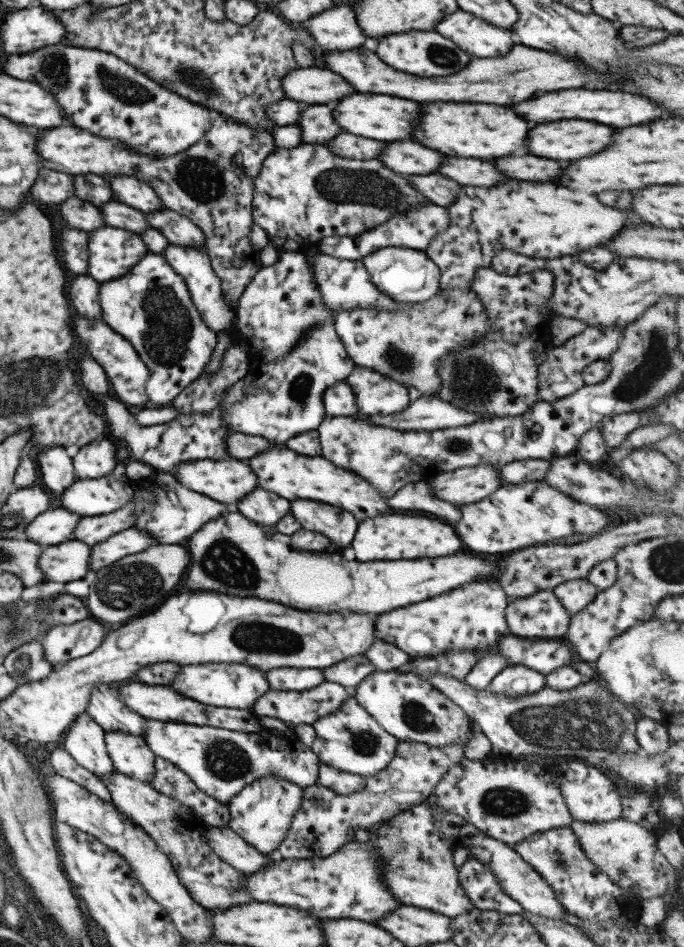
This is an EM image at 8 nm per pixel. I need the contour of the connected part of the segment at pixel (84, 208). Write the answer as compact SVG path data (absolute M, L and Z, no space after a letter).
M70 198L70 200L62 202L60 212L62 212L64 220L72 228L78 228L78 230L94 232L94 230L106 226L104 218L102 218L102 212L96 206L92 206L90 202L82 202L78 198Z

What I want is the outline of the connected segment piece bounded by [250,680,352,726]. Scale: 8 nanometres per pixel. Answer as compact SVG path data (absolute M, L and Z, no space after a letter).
M324 681L314 688L302 691L285 691L270 689L264 696L260 696L254 706L250 708L253 714L258 717L273 717L282 720L284 723L291 723L296 726L298 724L310 724L317 722L318 719L329 716L338 712L342 708L342 704L346 702L346 698L352 695L352 689L349 689L335 682Z

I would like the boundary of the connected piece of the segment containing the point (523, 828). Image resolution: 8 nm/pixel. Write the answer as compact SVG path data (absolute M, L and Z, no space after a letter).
M464 758L458 765L452 766L435 787L432 795L435 804L452 814L461 816L486 836L496 838L496 840L511 846L538 832L570 827L573 818L566 801L558 784L552 780L552 774L544 770L542 766L516 759L508 759L504 764L496 762L496 766L492 762L483 761L472 762L472 760Z

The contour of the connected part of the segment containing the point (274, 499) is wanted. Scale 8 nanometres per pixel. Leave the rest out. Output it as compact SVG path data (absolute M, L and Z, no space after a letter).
M260 486L233 505L233 509L260 526L275 526L284 516L291 514L290 501L287 498Z

